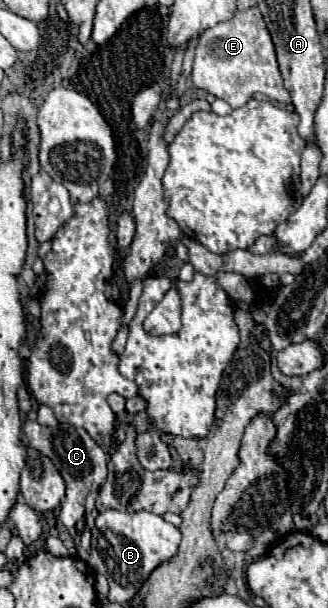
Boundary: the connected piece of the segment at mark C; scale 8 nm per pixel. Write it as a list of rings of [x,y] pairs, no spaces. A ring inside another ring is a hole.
[[[27,421],[23,425],[23,431],[25,431],[29,447],[47,455],[59,469],[61,477],[65,479],[67,497],[65,497],[65,503],[61,505],[59,519],[67,529],[75,529],[83,521],[85,497],[99,489],[95,475],[107,475],[107,453],[87,435],[87,431],[71,427],[71,425],[59,425],[59,427],[51,429],[51,427],[43,427],[35,421]]]

